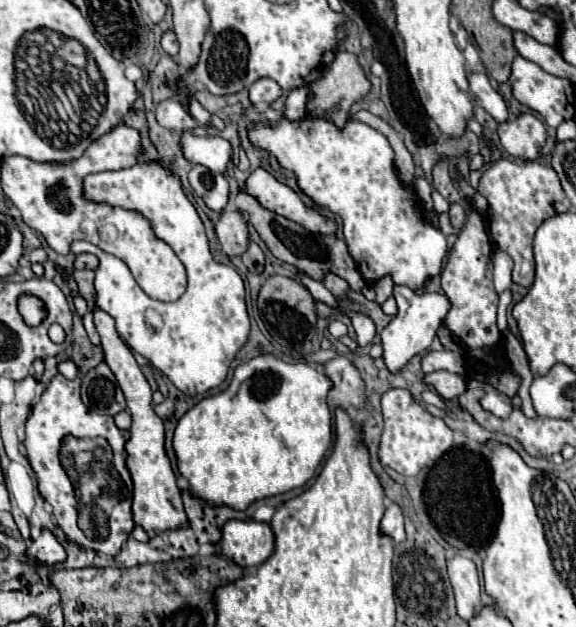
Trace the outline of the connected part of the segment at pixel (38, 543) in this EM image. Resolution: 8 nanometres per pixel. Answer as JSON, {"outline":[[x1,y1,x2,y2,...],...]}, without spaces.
{"outline":[[42,531,42,535,28,547,28,557,46,565,56,565,66,559,66,551,50,531]]}

